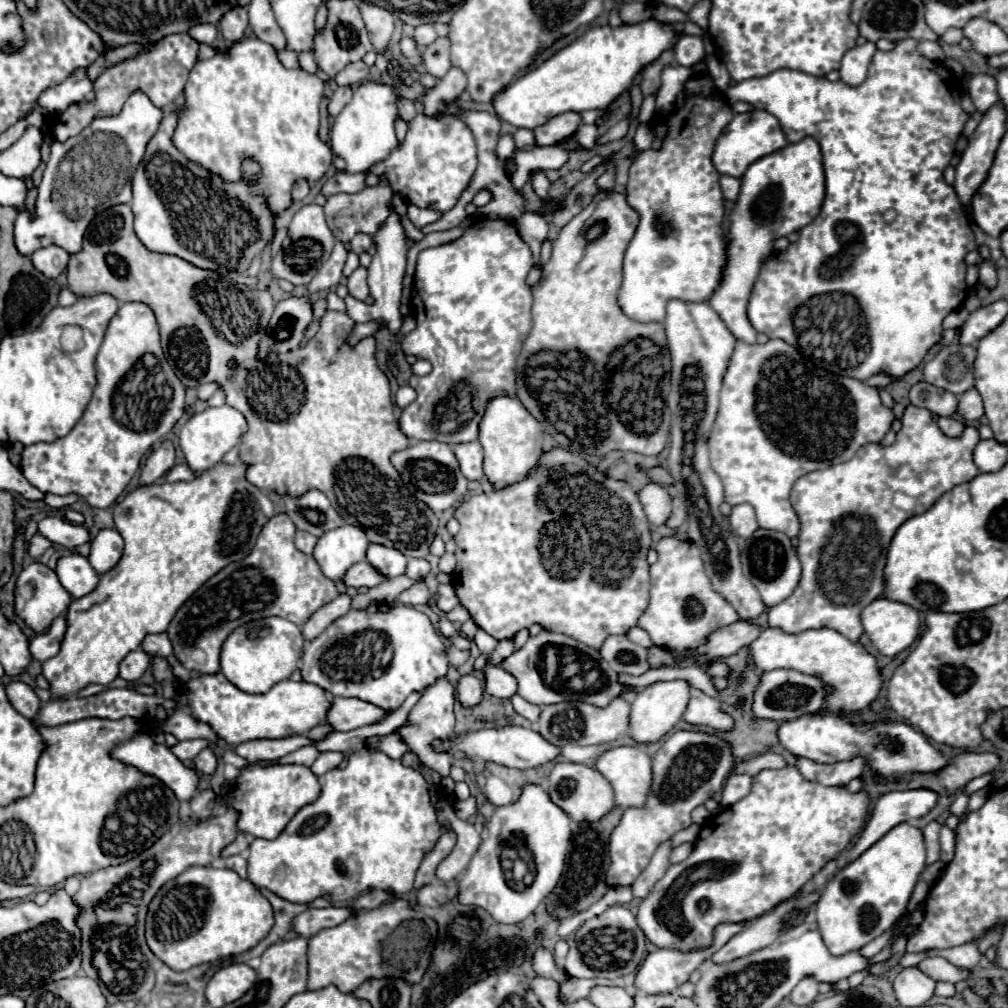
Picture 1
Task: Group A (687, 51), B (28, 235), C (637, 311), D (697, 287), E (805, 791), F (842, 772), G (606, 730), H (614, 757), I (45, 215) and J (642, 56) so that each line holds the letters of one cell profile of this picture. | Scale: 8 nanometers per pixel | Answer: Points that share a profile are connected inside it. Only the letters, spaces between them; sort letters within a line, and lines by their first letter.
A
B I
C D
E
F
G
H
J

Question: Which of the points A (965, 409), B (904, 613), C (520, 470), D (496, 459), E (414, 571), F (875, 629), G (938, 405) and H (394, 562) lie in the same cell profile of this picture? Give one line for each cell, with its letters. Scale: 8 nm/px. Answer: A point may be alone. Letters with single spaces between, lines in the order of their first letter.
A
B F
C D
E
G
H

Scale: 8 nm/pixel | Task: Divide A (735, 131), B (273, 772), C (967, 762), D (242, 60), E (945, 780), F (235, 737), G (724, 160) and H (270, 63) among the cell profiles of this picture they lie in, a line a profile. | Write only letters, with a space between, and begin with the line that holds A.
A G
B
C E
D H
F

